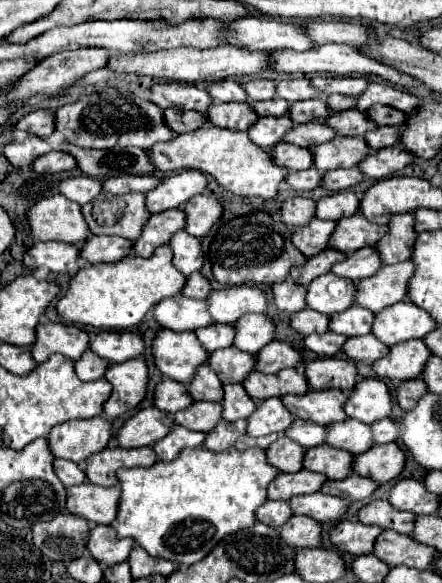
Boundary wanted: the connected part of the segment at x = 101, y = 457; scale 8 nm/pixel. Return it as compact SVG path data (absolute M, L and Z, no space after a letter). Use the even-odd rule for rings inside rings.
M106 447L106 451L98 451L86 459L84 475L90 483L100 487L116 485L116 471L122 467L150 467L156 461L156 455L150 447L138 449L122 449L122 447Z

